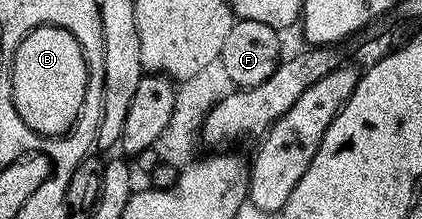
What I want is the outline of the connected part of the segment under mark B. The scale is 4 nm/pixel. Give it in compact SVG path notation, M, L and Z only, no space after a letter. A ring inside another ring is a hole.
M68 26L48 28L48 32L38 30L30 40L26 40L24 48L18 56L16 66L16 100L20 108L20 116L26 118L26 122L46 132L50 145L55 145L63 138L69 137L72 131L78 131L80 122L83 121L84 109L90 105L89 91L92 88L92 79L95 77L94 62L87 51L82 49L83 42L75 30L69 30Z

